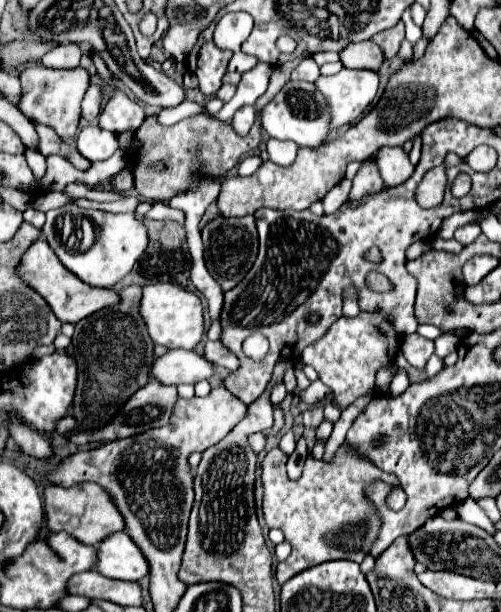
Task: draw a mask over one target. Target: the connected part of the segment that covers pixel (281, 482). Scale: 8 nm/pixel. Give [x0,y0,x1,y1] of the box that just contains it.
[263,447,387,585]

